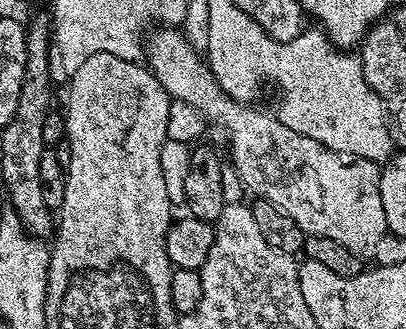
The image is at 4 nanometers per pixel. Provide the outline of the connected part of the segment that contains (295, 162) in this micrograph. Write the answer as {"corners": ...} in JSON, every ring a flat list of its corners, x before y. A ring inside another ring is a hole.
{"corners":[[159,27,152,32,145,41,145,61,152,73,165,87,169,96,184,106,199,110,208,122,216,121,227,128,227,137,231,140,231,161,234,172,238,173,240,181,248,190,256,194,256,198,273,203,289,215,301,227,307,237,324,237,337,239,341,247,350,253,371,255,383,236,389,233,386,223,385,207,382,206,380,166,373,161,362,159,348,160,346,165,340,154,332,153,317,139,309,139,309,135,301,135,297,131,289,131,279,122,278,116,261,113,257,109,250,109,250,104,234,101,223,90,210,71,210,68,199,53,178,33,175,27]]}

